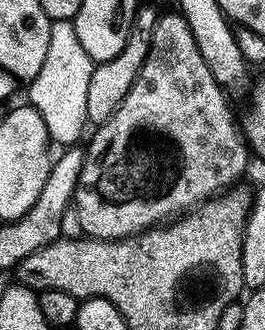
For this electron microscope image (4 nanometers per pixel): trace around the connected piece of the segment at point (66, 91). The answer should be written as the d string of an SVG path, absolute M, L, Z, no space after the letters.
M53 19L50 35L50 46L46 53L46 60L43 61L38 77L32 79L32 82L28 85L27 91L29 90L28 95L30 97L28 101L43 120L46 121L49 138L55 144L56 142L60 143L59 146L69 147L80 141L79 137L86 125L86 119L89 120L90 117L88 110L89 83L95 64L92 62L89 54L83 49L81 42L78 41L71 19Z

